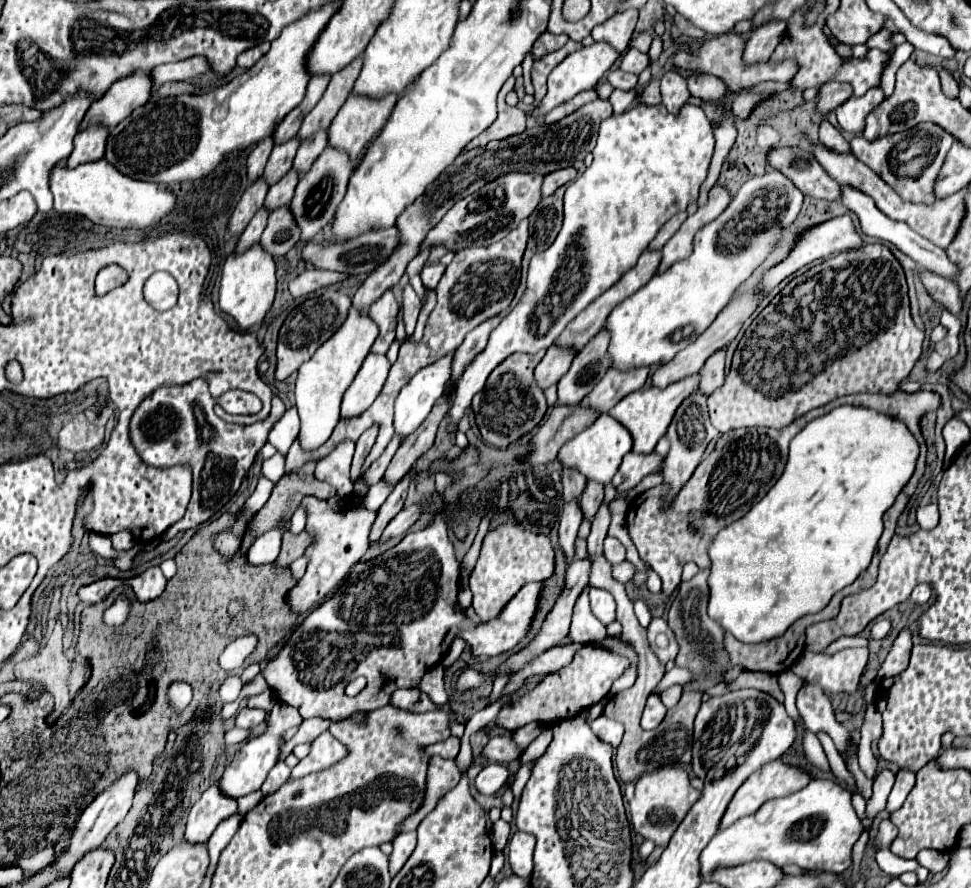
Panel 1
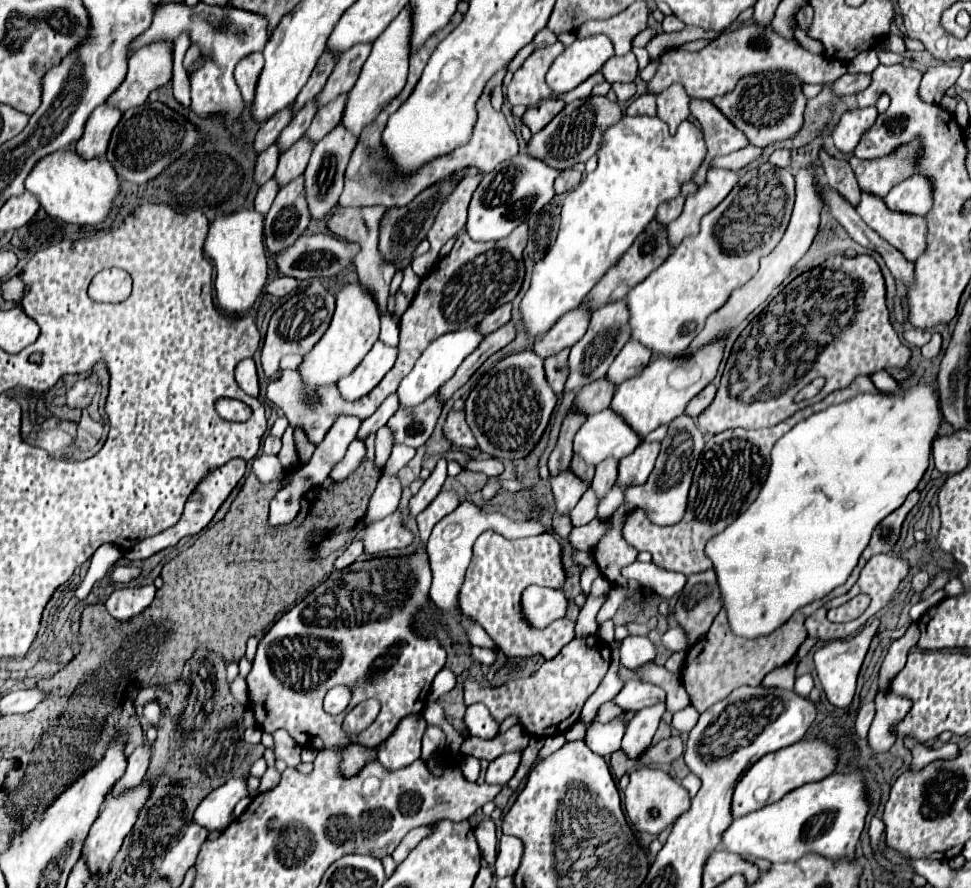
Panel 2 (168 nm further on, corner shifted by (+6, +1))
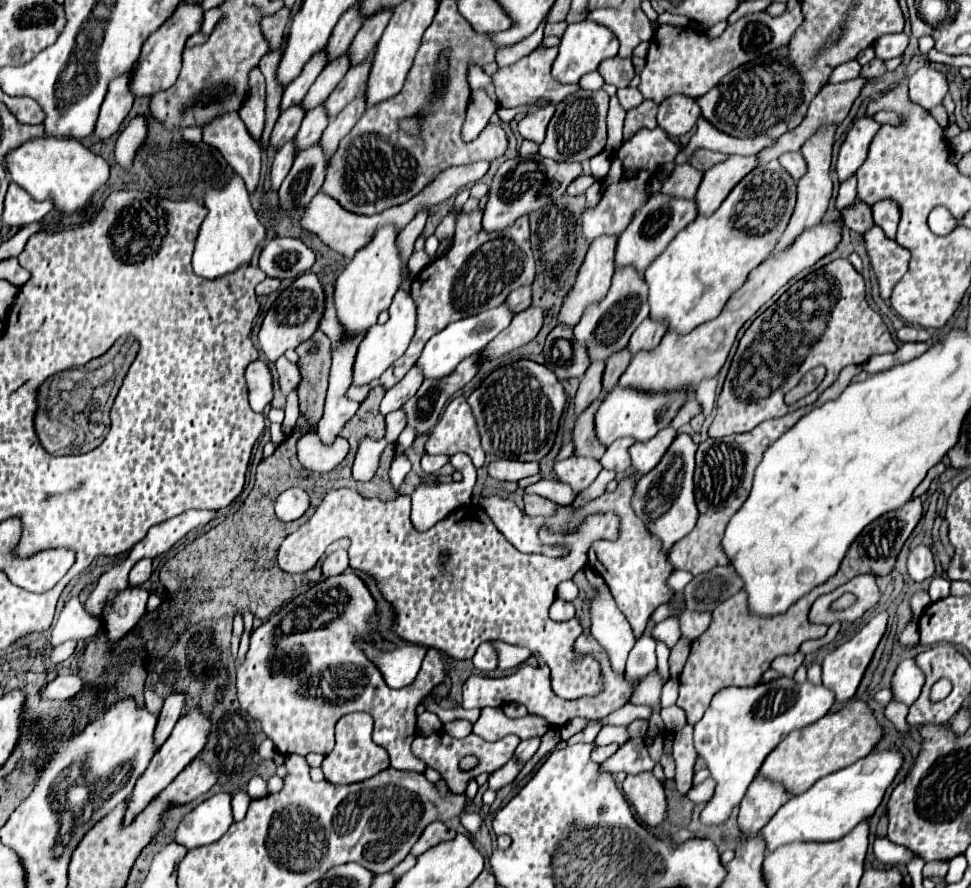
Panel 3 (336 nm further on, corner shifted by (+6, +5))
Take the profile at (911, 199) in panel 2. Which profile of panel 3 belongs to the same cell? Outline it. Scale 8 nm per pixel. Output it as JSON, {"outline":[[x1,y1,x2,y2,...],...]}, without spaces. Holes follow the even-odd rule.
{"outline":[[884,198,872,206,872,214,874,222,888,234,888,238,894,238,900,222,900,206,890,198]]}

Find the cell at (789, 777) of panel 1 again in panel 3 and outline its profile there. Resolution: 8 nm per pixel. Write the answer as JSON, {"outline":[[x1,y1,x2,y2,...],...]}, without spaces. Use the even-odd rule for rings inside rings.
{"outline":[[850,700,842,710,834,714,826,714,818,722,794,730,784,738,764,760,758,770,758,776,768,778,784,786,784,790,792,796,806,792,818,778,828,776,836,770,842,770,856,760,868,756,876,742,882,736,882,728,872,716,872,710,862,700]]}

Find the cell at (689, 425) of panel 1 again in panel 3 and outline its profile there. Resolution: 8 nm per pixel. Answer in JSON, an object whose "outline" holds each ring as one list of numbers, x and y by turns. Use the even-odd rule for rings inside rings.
{"outline":[[678,432,678,436,670,444,658,466,654,466,654,470,644,474,634,488,632,508,638,514,638,518,646,524,646,528,652,530,652,534,656,534,662,540,664,550,668,550,672,542,684,538,694,528,698,518,698,510,694,504,694,482,692,482,696,448,698,444,688,434]]}

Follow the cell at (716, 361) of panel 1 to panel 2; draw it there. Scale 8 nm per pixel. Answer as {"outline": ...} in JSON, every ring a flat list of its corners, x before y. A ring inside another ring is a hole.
{"outline":[[708,384,694,400,690,400,688,408,686,408,686,416,690,418,698,418,714,400,714,394,716,394,716,386,714,384]]}

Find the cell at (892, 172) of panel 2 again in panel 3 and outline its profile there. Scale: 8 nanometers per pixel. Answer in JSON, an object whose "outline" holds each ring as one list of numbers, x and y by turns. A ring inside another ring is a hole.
{"outline":[[850,176,840,184,838,198,836,198,836,208,848,206,848,202,854,202,854,196,856,196,856,176]]}

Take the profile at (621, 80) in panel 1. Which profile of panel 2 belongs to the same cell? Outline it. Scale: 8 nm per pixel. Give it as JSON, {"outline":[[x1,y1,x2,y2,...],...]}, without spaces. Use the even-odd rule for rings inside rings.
{"outline":[[616,82,616,84,612,86,612,90,616,92,616,96,618,96,620,102,628,102,628,100,632,100,632,98,636,96,636,86,634,86,634,84,622,84,622,82]]}

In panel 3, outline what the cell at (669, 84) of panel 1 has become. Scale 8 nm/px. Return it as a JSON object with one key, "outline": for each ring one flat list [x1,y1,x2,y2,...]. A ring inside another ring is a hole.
{"outline":[[674,94,660,102,658,124,672,136,678,138,686,134,698,120,700,106,686,94]]}

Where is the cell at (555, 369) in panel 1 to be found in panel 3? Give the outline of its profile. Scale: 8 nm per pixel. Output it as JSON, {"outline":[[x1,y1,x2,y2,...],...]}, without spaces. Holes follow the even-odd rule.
{"outline":[[600,238,600,242,594,242,576,274,576,282,572,286,572,290,566,294,564,302,562,302,562,308,558,312,558,326,568,326,568,328,574,328,584,310,590,306,590,304,598,304,608,288,610,288,610,282,612,282,612,276,614,276,614,248,616,248,616,238]]}

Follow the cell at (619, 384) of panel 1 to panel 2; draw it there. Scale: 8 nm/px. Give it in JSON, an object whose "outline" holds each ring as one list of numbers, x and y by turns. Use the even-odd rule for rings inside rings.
{"outline":[[628,340,626,346,622,348,622,352,612,362,612,366,608,370,608,380,616,386,622,384,626,378,640,374,646,368,646,364,650,362,650,358,652,358,652,350,648,350,646,346,640,346,640,342]]}

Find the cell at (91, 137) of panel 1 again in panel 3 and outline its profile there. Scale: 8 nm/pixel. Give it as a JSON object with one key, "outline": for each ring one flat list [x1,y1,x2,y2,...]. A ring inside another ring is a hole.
{"outline":[[124,74,110,82,108,94,104,98,104,104,100,108,100,114,98,114,94,132,92,132,96,138,106,140,112,134,116,134,120,124,128,116,132,102,134,102,134,96,128,90,128,82,130,82,130,74]]}

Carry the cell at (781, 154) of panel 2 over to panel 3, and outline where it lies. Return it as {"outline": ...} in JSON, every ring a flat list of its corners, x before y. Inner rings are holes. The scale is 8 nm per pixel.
{"outline":[[786,152,780,156,780,164,792,174,794,180,800,180,804,176,804,170,806,170,806,162,802,158,800,152]]}

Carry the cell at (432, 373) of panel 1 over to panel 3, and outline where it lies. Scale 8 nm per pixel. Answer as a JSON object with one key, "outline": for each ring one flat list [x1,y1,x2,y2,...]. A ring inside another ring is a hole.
{"outline":[[502,304,502,306,498,306,498,308,480,312,480,314,476,314,476,316,470,316,470,318,464,318,464,320,458,320,458,322,446,326,442,332,434,334,434,336,426,342,426,346,424,346,424,350,422,350,422,354,420,354,418,362,416,362,416,366,422,370,424,378,428,378,428,380,446,378,448,374,452,374,452,370,454,370,464,358,470,358,472,354,480,352,496,334,500,334,500,332,510,324,512,316,514,316,514,314,508,312,508,308]]}

